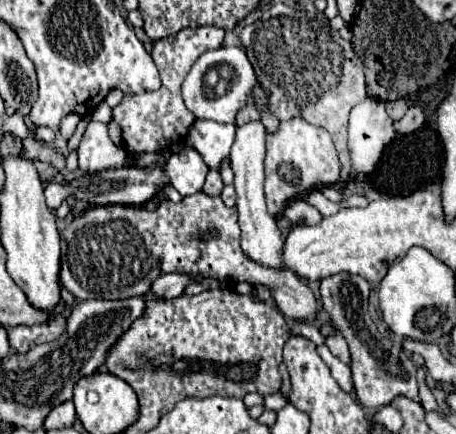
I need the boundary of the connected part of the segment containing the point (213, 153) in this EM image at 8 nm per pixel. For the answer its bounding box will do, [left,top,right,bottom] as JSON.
[187,119,235,169]

